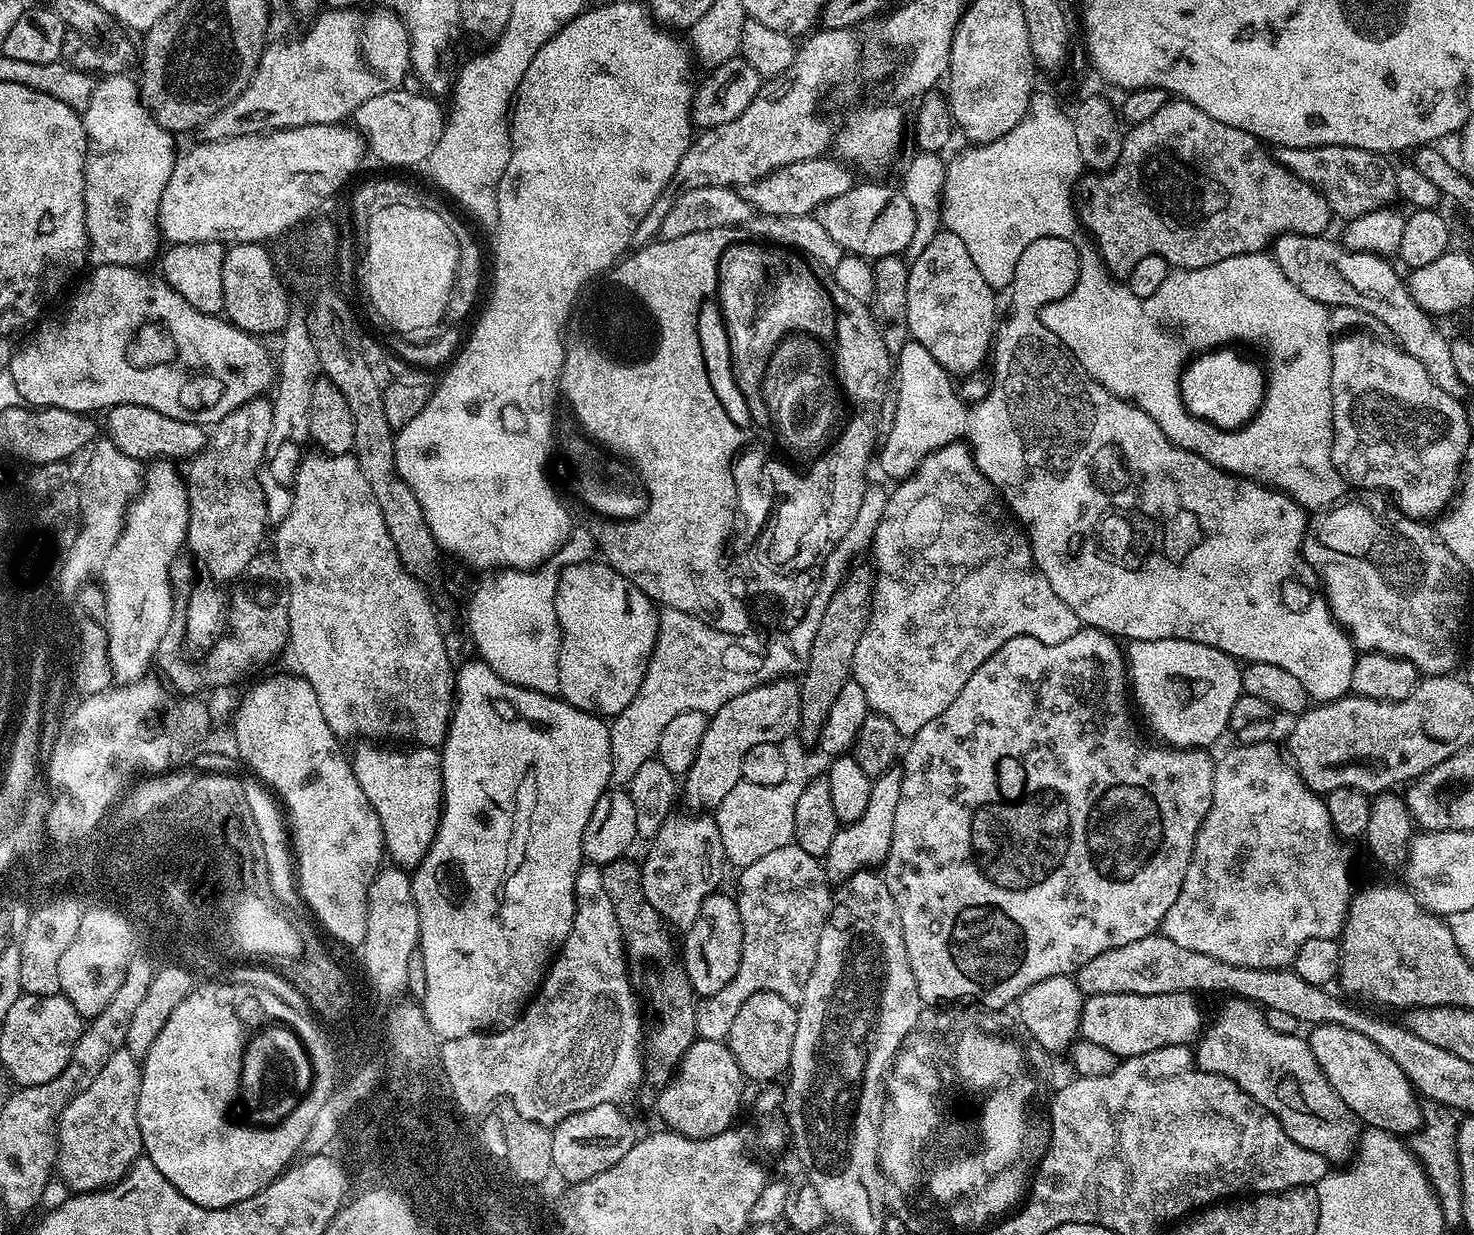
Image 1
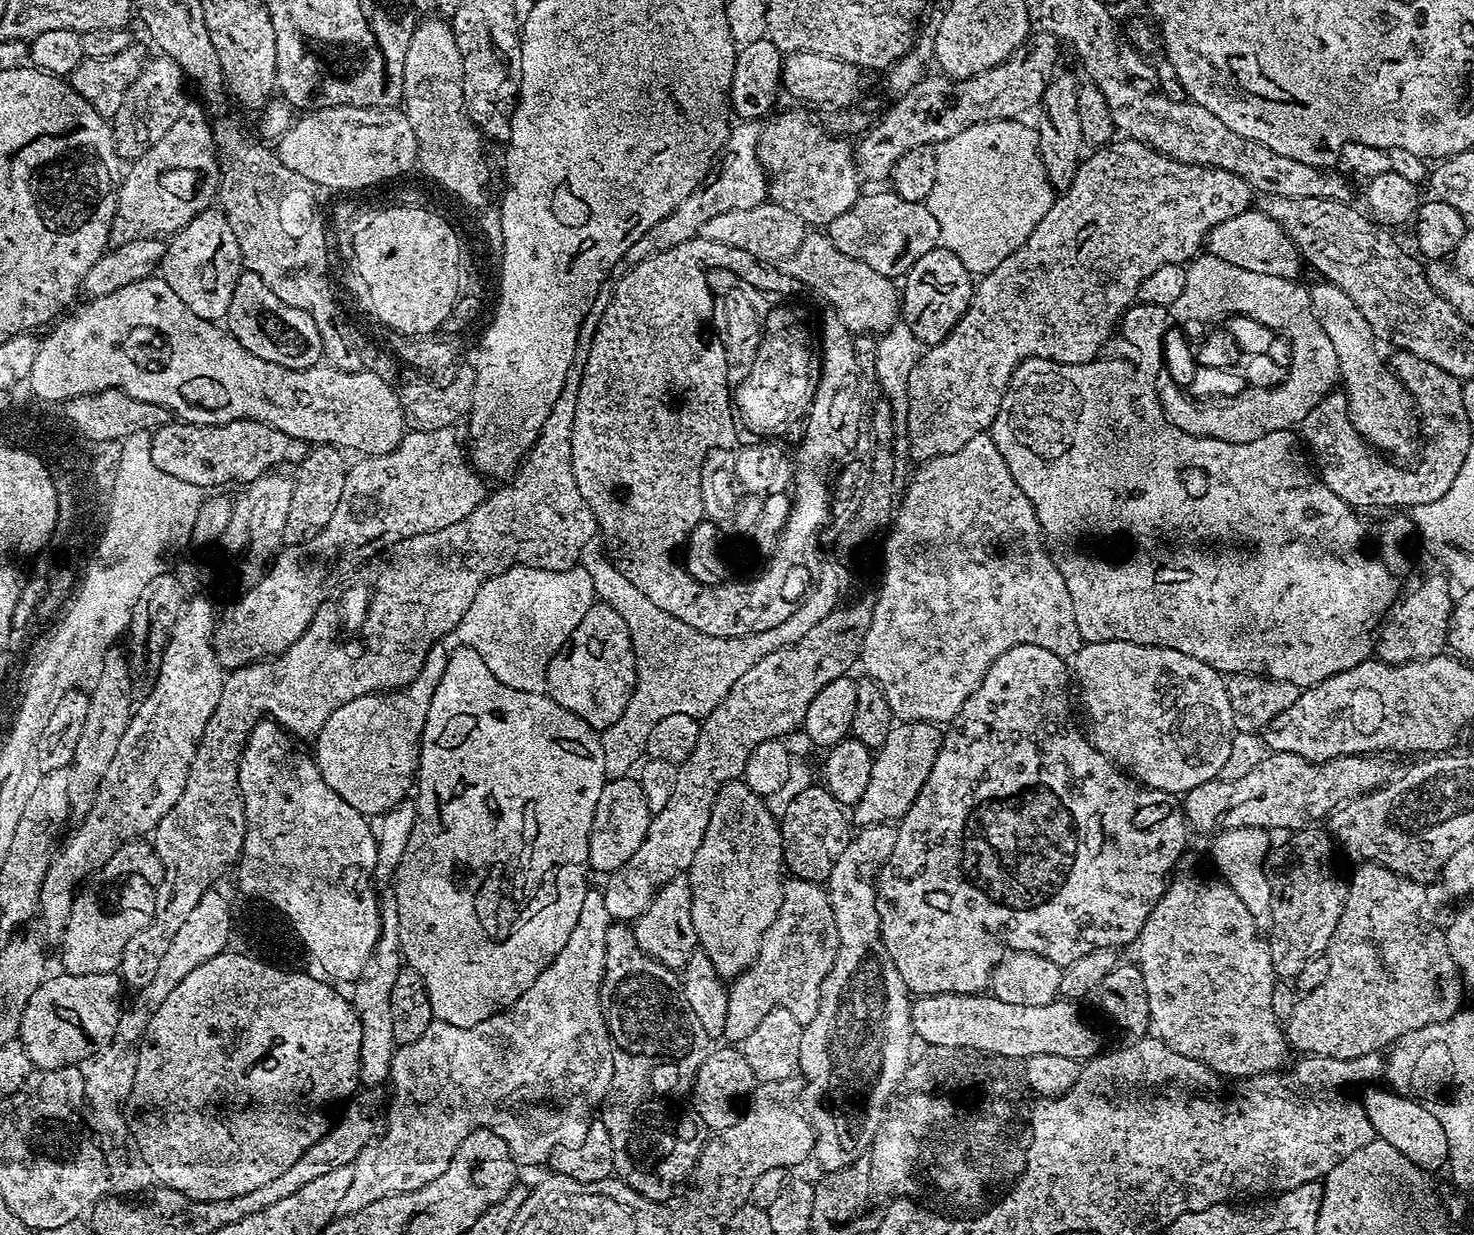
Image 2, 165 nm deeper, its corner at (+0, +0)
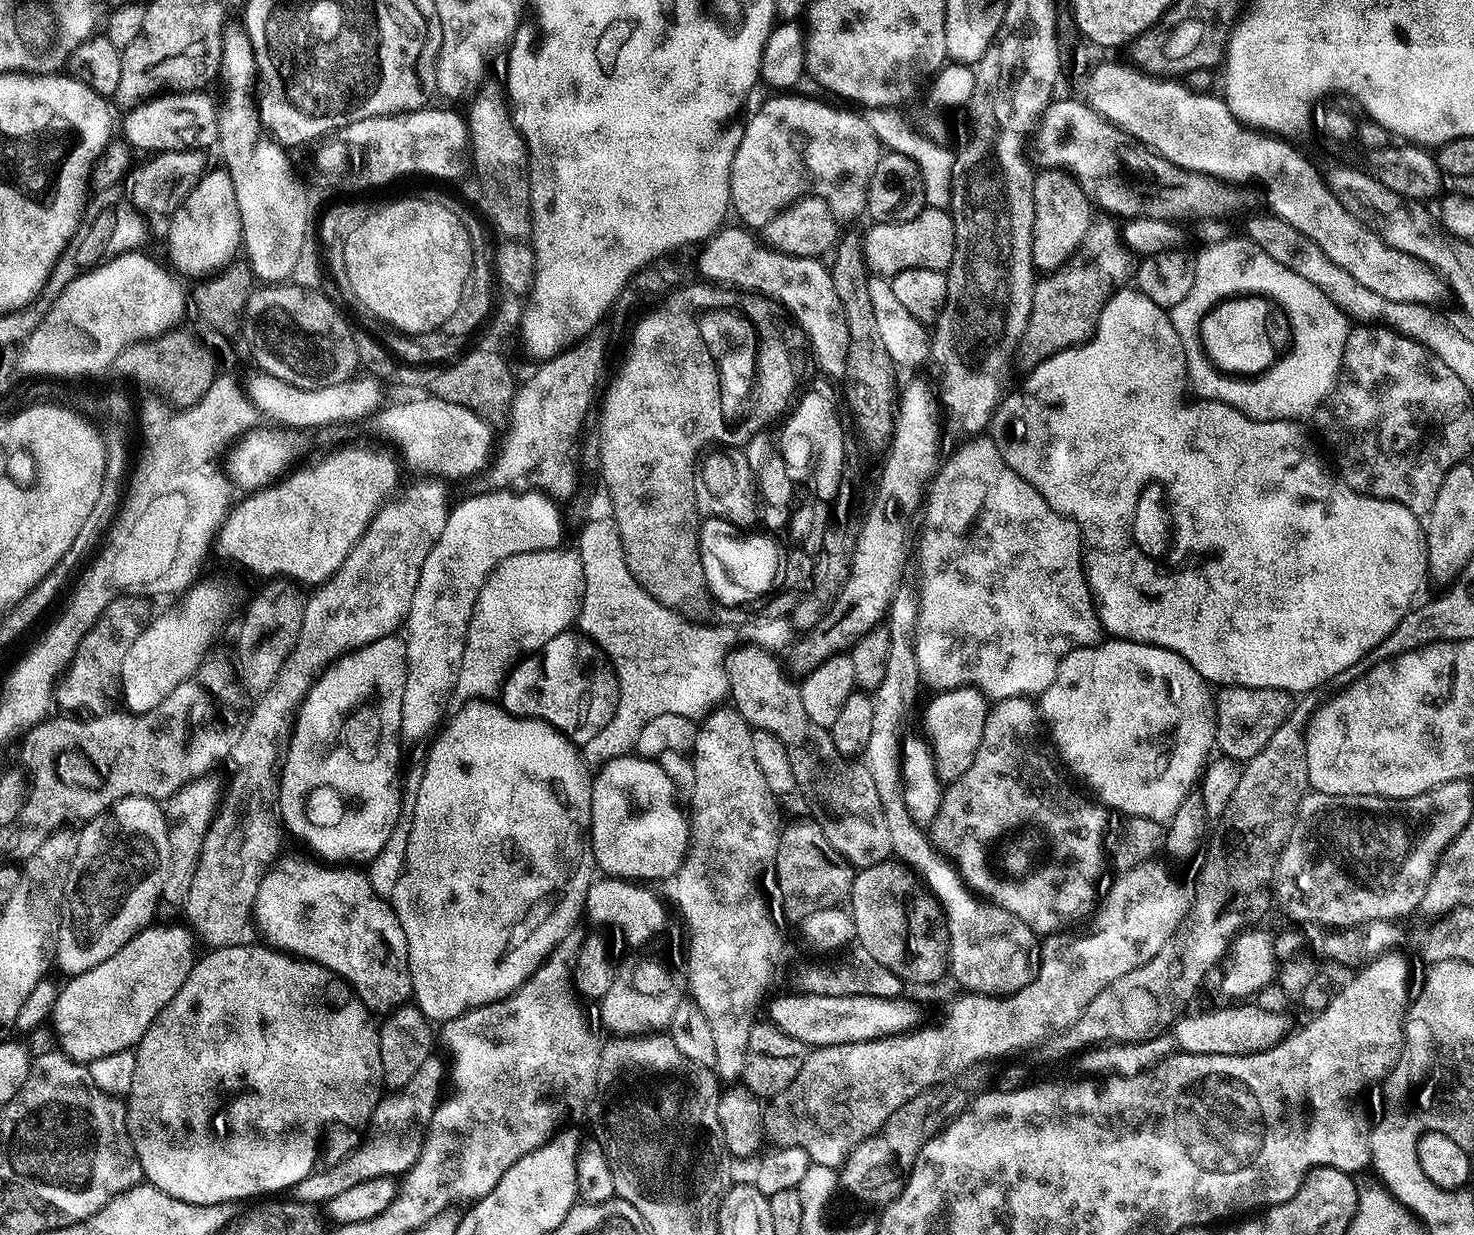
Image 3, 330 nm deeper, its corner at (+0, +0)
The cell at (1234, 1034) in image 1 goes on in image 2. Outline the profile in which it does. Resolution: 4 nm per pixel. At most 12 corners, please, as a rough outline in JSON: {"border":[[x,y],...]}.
{"border":[[1175,875],[1136,962],[1151,1027],[1222,1078],[1274,1072],[1269,941]]}

